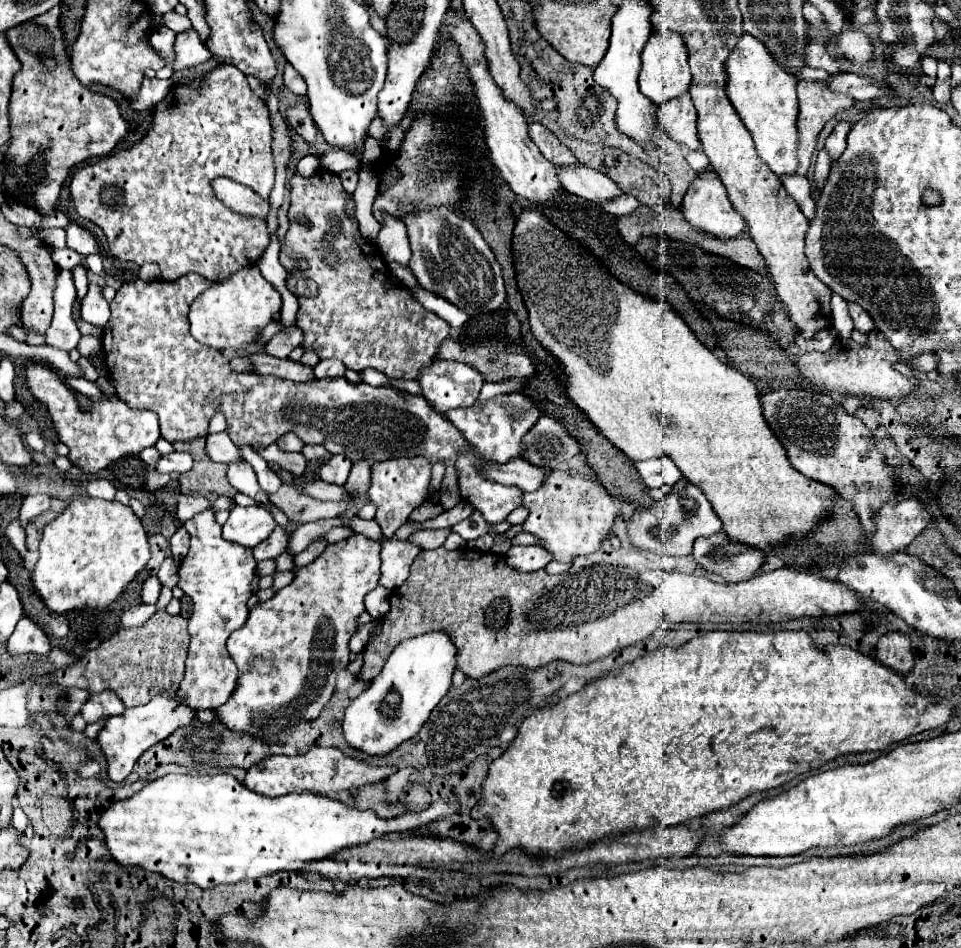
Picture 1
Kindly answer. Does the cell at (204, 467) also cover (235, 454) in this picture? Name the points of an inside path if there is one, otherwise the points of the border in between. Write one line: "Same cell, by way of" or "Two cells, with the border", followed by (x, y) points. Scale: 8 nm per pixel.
Two cells, with the border (206, 437), (206, 450), (209, 454), (209, 457), (211, 457), (211, 459), (213, 459), (214, 462), (226, 463), (228, 466)

